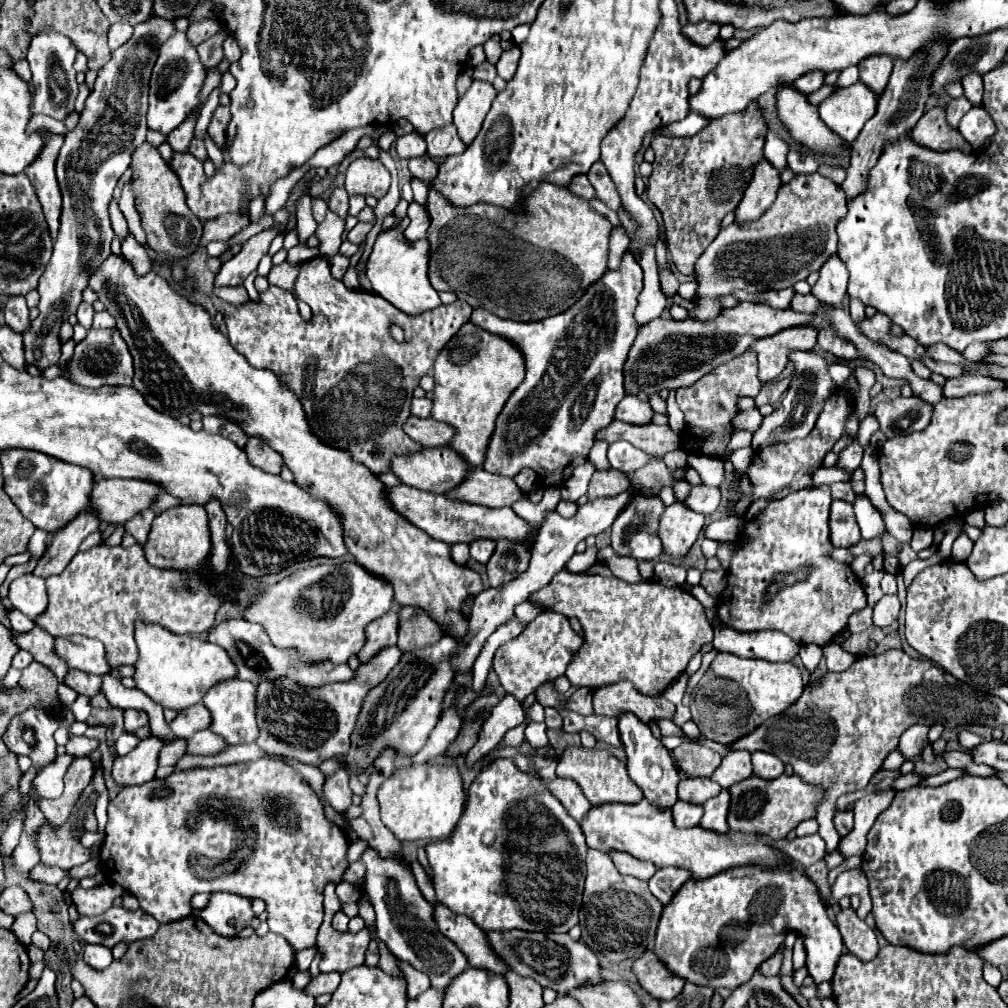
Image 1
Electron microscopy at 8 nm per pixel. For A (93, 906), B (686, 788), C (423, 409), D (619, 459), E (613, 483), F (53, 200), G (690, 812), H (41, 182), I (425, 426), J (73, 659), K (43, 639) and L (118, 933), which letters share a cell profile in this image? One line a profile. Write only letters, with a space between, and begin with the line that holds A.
A
B
C
D
E
F H
G
I
J
K
L

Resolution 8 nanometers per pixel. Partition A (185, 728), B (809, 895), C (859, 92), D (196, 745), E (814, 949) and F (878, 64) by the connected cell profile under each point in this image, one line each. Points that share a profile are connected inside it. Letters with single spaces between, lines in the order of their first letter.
A
B E
C
D
F

